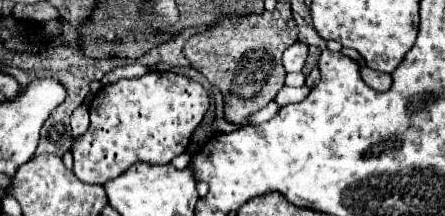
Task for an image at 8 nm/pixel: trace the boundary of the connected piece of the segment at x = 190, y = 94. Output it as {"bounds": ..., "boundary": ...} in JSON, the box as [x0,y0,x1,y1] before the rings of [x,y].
{"bounds":[73,72,209,184],"boundary":[[[147,72],[141,78],[123,78],[115,84],[103,86],[95,98],[91,100],[89,112],[91,112],[91,126],[85,136],[75,140],[73,144],[73,158],[75,176],[85,184],[105,184],[113,180],[115,176],[121,176],[131,168],[131,164],[137,162],[149,162],[149,164],[169,164],[171,158],[185,152],[189,144],[191,132],[197,128],[197,124],[203,120],[203,114],[209,108],[209,96],[205,88],[189,80],[185,76],[173,74],[173,72]]]}

